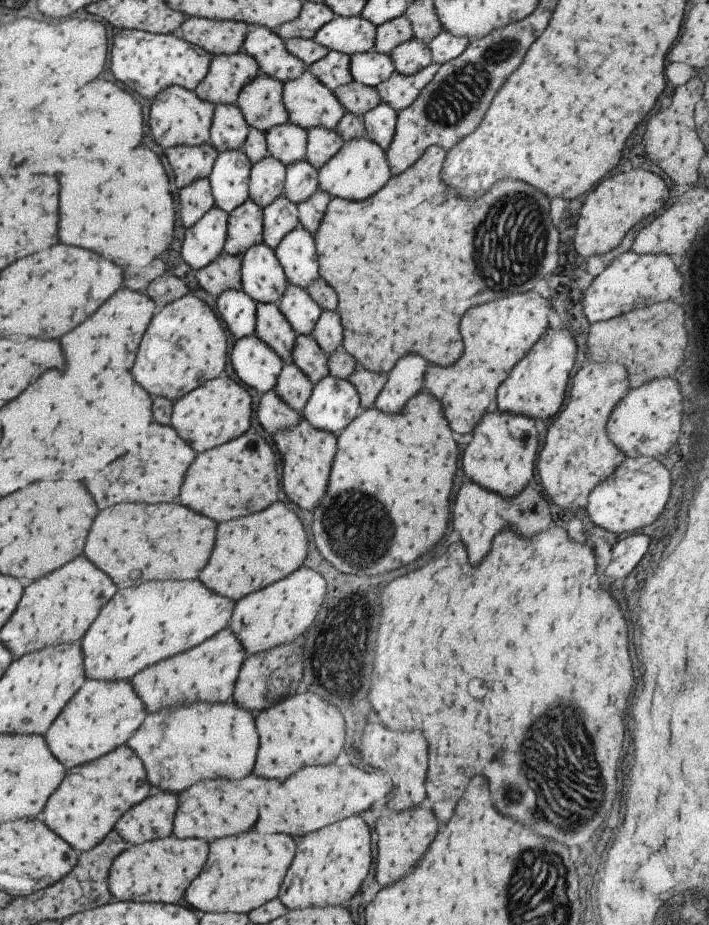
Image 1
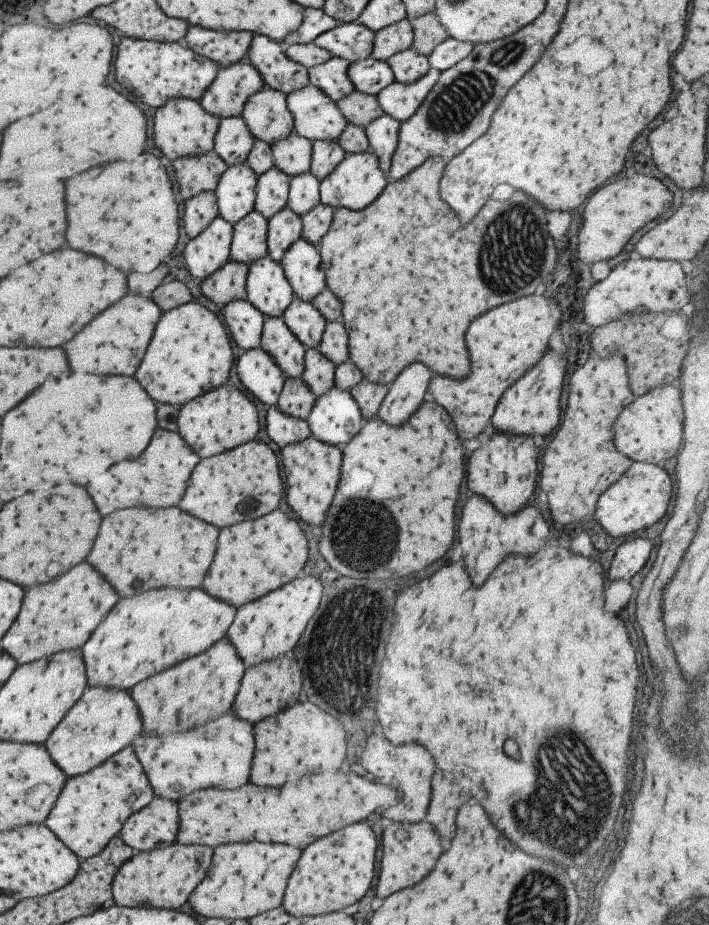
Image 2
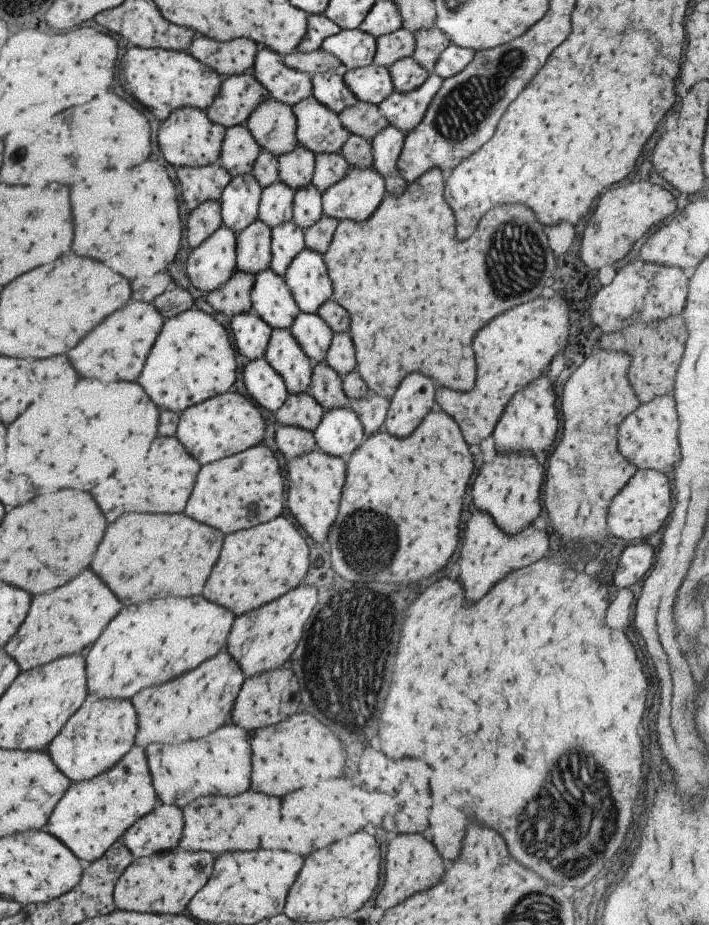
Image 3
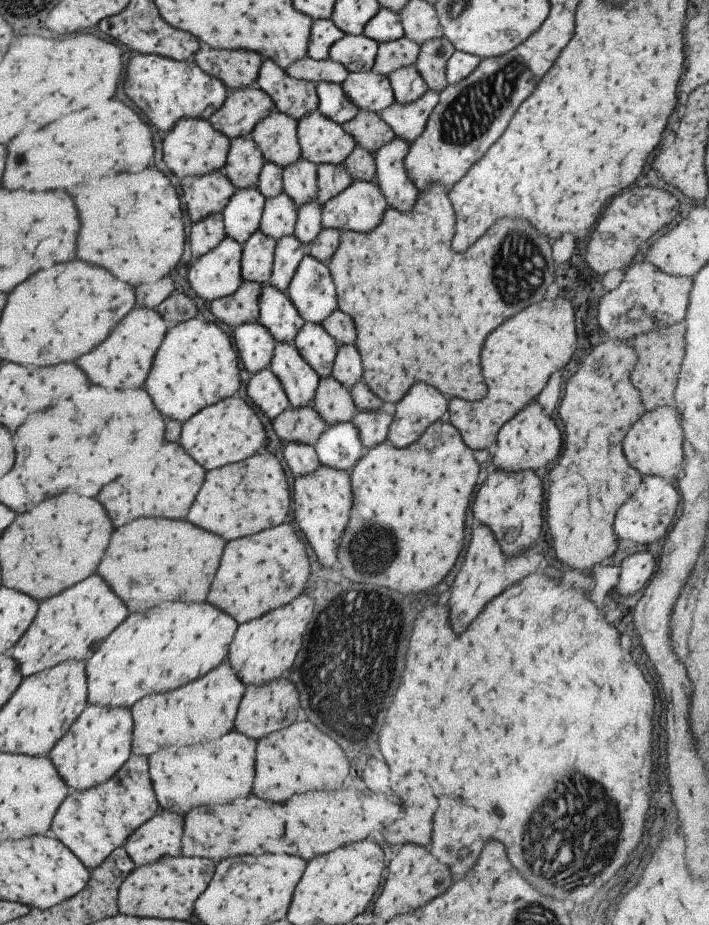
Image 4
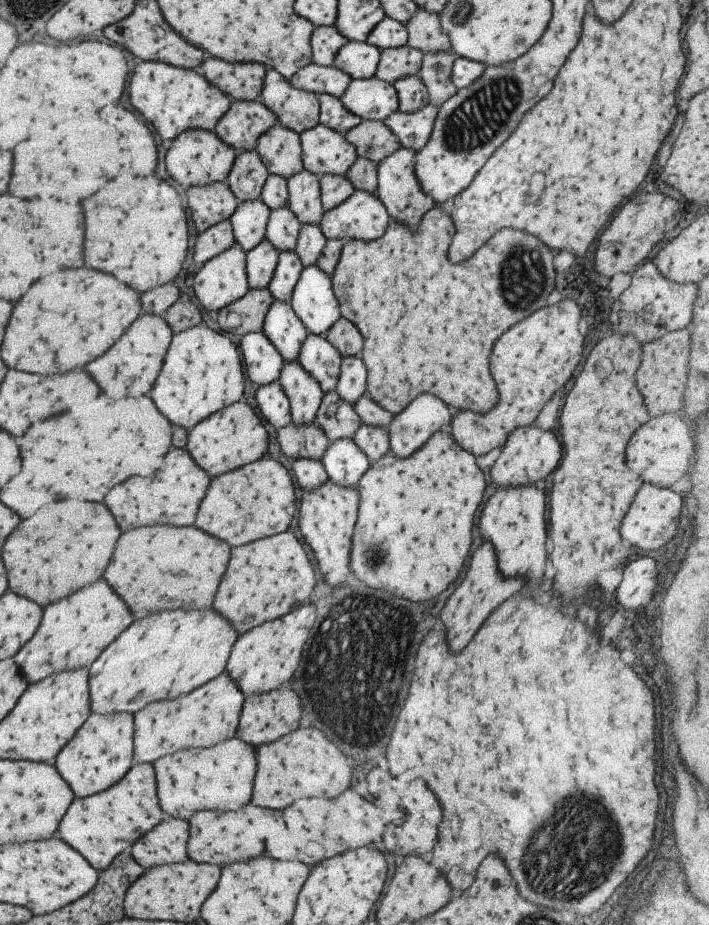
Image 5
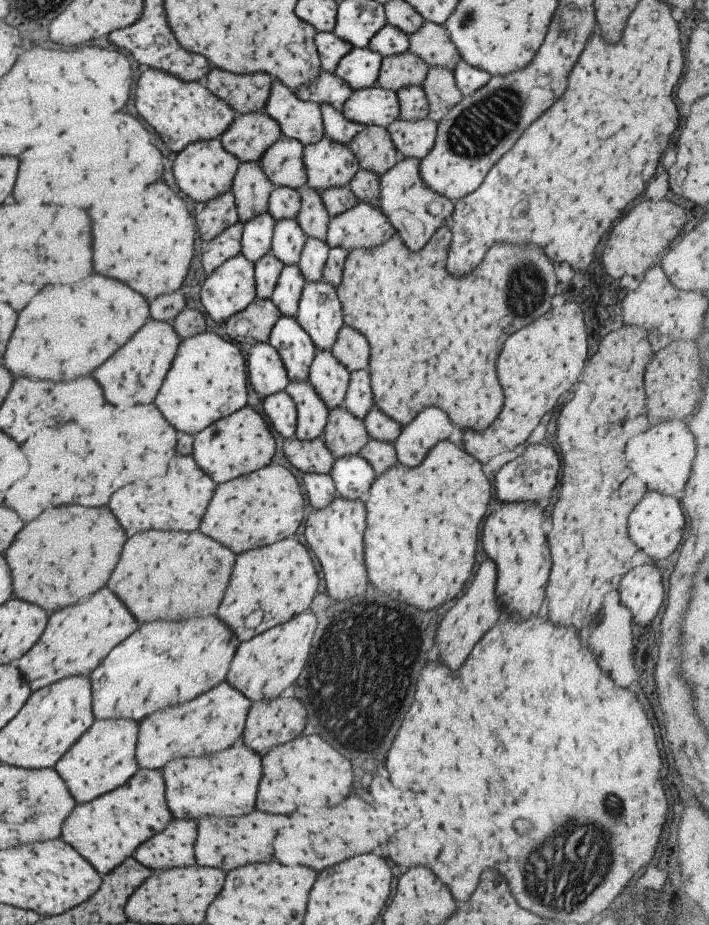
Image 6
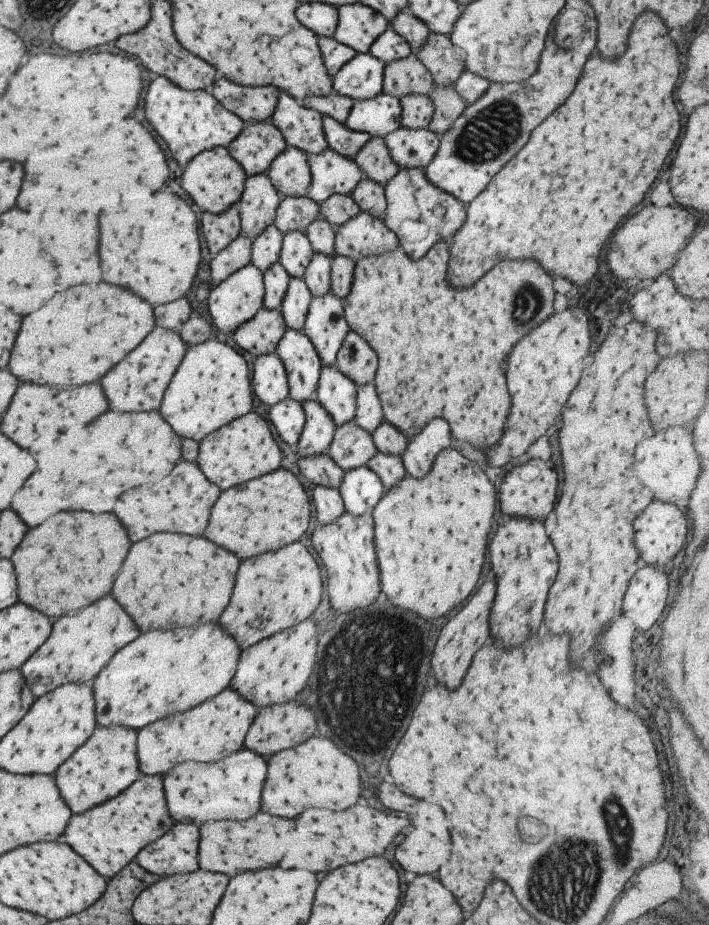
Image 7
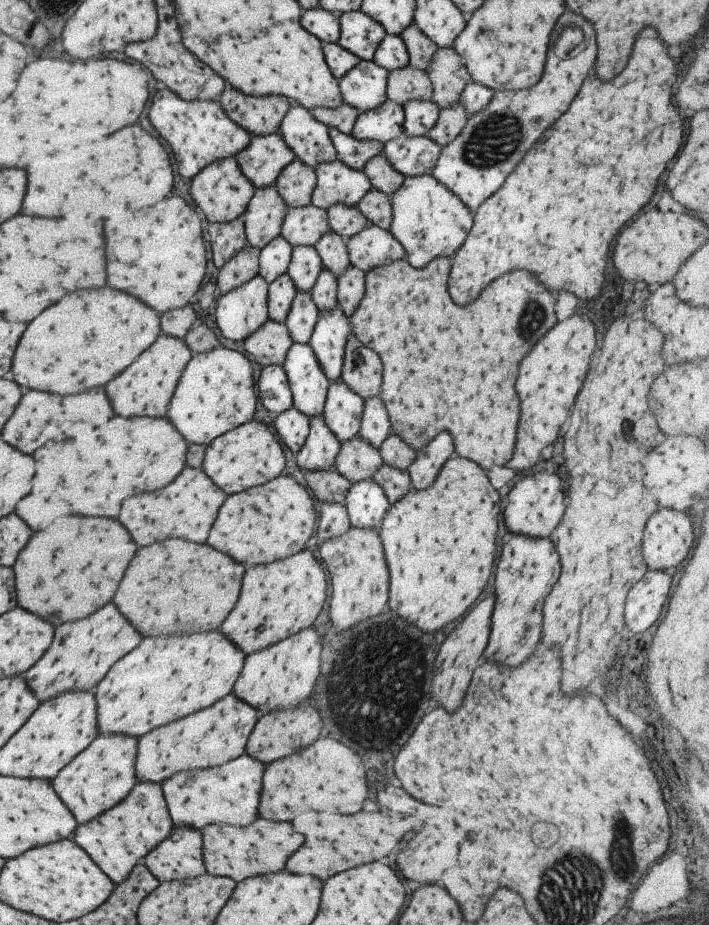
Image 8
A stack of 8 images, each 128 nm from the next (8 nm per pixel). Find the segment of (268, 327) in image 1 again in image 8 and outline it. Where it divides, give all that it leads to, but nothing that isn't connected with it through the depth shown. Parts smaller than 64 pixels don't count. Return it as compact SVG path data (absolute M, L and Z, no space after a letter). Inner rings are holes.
M322 418L309 419L309 432L301 450L295 454L299 470L304 472L323 472L333 469L335 456L339 452L340 442L325 426Z

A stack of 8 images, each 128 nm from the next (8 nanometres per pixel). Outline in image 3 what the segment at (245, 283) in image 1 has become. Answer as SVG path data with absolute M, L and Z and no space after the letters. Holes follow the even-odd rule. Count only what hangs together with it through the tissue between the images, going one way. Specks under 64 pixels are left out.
M269 269L261 270L254 276L255 282L249 295L251 312L270 329L289 330L300 310L285 281Z

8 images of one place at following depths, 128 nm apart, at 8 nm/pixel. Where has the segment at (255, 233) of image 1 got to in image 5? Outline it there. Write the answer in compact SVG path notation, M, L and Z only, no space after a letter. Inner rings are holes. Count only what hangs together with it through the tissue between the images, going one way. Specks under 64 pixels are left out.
M267 239L245 253L245 276L250 289L267 288L277 264L278 252Z

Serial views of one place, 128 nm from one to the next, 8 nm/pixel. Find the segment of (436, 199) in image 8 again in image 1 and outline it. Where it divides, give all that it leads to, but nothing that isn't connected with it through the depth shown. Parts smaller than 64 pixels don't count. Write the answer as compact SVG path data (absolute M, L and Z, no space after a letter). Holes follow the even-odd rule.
M380 102L373 110L365 112L361 117L365 138L377 144L383 152L389 148L389 143L393 138L396 116L397 113L389 104Z

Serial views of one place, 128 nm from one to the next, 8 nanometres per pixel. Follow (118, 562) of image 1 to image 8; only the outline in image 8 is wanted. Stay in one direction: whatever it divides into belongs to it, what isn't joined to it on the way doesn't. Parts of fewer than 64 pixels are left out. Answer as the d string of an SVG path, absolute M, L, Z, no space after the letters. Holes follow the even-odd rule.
M163 540L137 548L113 604L141 636L215 630L233 608L243 566L207 544Z

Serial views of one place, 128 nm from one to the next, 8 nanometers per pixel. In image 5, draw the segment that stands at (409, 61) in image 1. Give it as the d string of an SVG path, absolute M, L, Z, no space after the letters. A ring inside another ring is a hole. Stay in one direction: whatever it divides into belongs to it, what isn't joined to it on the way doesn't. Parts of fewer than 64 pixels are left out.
M405 76L397 79L392 85L397 93L399 112L411 114L427 106L427 89L417 76Z

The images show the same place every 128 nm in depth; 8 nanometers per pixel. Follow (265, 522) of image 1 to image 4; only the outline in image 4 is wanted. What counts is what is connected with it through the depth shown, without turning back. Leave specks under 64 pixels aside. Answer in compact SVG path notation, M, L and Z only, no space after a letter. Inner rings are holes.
M280 524L269 530L262 530L257 534L239 538L239 540L231 540L225 544L221 560L219 560L219 568L213 576L209 594L207 594L207 602L223 612L227 612L229 616L233 616L233 620L237 624L247 622L251 618L259 618L271 610L277 610L281 606L285 606L287 602L295 600L297 594L305 592L303 586L307 582L309 576L309 560L305 554L305 546L303 542L297 538L297 534L293 532L293 528L289 524Z

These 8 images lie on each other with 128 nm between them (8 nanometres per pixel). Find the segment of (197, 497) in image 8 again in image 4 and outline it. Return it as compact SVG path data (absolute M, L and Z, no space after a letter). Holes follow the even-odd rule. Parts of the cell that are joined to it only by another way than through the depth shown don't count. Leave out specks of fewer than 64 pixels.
M165 444L159 450L159 458L157 458L155 466L157 466L153 470L153 476L157 482L155 488L159 488L163 492L149 492L149 486L133 484L133 480L129 480L129 476L119 476L119 478L115 478L115 486L113 486L113 482L109 482L95 496L97 502L107 510L115 528L133 518L139 518L139 516L163 516L163 518L177 518L177 520L183 520L187 516L187 508L193 502L193 496L197 494L199 484L203 482L203 474L205 474L203 468L197 466L189 456L185 456L185 452L177 444Z

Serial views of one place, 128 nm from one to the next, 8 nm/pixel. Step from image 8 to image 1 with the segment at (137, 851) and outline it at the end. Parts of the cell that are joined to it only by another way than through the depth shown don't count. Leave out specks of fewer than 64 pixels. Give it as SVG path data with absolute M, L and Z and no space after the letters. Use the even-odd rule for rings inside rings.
M121 745L93 762L66 770L45 808L35 818L43 820L42 823L73 850L87 852L107 836L129 808L139 804L151 791L139 758L130 748Z

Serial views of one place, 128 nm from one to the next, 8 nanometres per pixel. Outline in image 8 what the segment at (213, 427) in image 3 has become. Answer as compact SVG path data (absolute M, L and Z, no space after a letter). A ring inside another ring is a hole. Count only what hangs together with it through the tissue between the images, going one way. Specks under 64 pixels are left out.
M251 419L225 434L217 436L205 447L201 470L225 494L233 494L233 492L237 494L254 486L261 486L284 474L283 450L267 427L264 423Z

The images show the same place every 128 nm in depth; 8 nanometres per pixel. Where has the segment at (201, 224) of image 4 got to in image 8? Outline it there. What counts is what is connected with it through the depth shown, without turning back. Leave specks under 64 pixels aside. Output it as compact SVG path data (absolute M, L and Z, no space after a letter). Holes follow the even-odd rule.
M245 245L243 250L233 254L221 268L218 268L217 289L220 294L227 294L233 288L245 284L253 276L258 275L259 250Z

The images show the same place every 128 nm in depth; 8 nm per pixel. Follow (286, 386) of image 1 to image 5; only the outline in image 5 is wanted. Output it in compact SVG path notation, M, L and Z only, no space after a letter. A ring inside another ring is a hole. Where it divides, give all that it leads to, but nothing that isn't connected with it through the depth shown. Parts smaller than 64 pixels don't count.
M291 422L289 426L276 430L276 435L280 451L293 460L307 458L321 462L321 456L330 443L320 427L315 424L295 426Z

